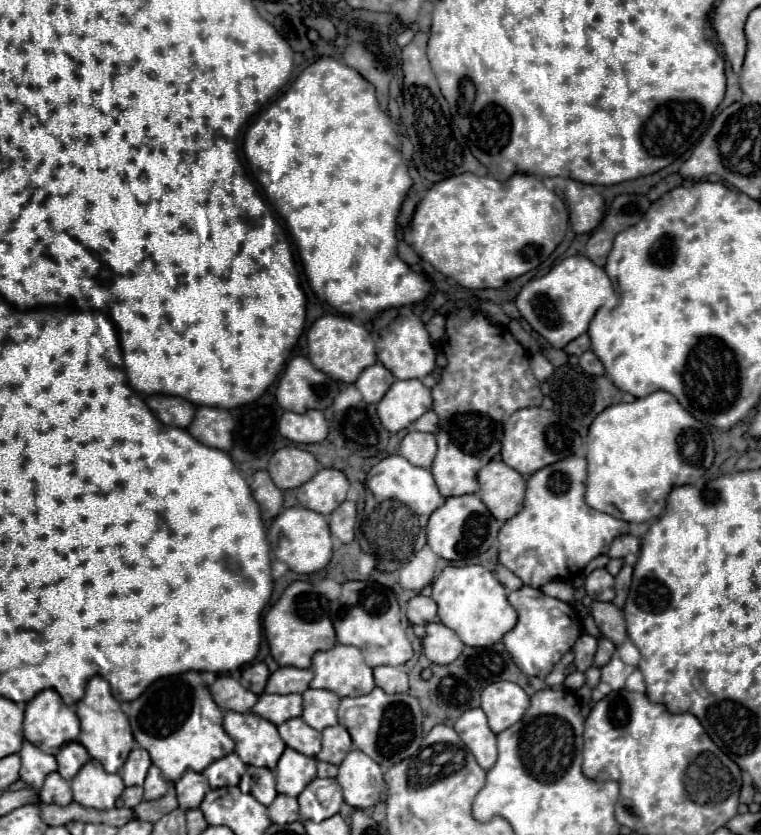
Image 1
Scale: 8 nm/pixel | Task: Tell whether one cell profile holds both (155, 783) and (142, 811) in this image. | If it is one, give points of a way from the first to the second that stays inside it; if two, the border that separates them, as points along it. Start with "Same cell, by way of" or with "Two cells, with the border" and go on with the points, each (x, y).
Two cells, with the border (143, 800), (155, 801), (156, 799), (161, 799), (162, 797), (164, 797), (164, 795), (168, 794), (171, 785)

